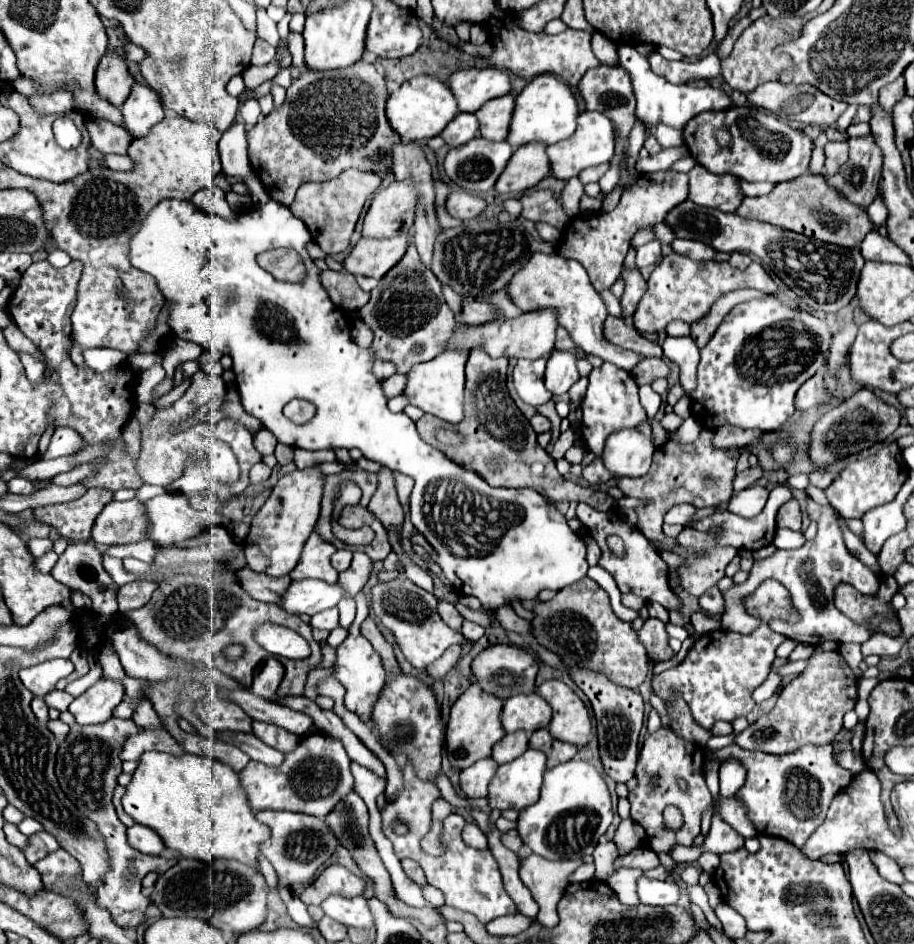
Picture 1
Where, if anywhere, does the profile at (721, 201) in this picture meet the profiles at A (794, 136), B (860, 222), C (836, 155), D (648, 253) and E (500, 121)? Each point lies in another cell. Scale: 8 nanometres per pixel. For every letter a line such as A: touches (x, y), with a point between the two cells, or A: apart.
A: touches (717, 173)
B: touches (739, 204)
C: apart
D: apart
E: apart

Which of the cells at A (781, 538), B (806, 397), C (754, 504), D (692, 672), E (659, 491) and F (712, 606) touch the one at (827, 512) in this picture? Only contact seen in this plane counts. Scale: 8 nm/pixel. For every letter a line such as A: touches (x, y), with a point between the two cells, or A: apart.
A: touches (791, 549)
B: apart
C: apart
D: touches (740, 633)
E: apart
F: touches (723, 610)

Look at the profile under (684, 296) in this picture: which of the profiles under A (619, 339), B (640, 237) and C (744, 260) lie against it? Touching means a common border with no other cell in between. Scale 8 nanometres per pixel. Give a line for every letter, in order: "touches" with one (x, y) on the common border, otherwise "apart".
A: touches (635, 328)
B: apart
C: touches (737, 268)

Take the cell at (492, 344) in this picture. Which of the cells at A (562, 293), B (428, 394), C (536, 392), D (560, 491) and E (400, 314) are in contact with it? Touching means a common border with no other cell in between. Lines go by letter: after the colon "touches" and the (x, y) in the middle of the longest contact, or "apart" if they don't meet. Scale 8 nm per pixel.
A: touches (546, 307)
B: touches (458, 349)
C: touches (532, 359)
D: touches (488, 353)
E: touches (451, 336)

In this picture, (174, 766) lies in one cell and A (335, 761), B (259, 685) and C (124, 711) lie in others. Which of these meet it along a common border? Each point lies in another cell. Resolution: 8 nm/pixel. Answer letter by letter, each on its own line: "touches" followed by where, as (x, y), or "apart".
A: touches (245, 793)
B: apart
C: apart

